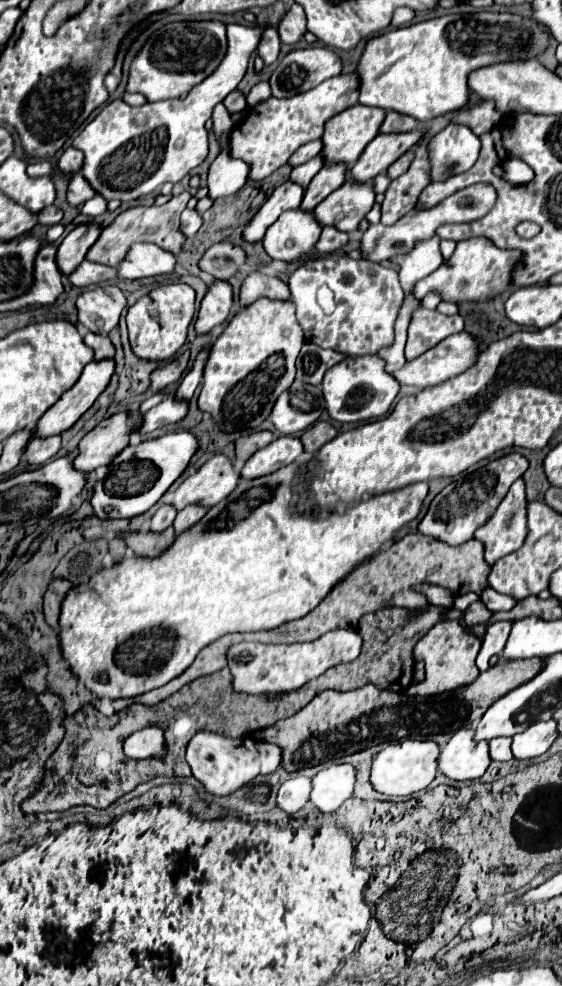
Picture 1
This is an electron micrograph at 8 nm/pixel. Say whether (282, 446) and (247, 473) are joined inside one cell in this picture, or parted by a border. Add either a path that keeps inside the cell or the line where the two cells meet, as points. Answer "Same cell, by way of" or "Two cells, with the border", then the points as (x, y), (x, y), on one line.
Same cell, by way of (253, 472)

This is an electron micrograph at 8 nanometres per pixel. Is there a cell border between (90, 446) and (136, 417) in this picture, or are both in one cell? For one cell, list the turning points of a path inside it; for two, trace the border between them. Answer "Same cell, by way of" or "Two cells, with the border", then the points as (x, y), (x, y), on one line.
Same cell, by way of (114, 433)

